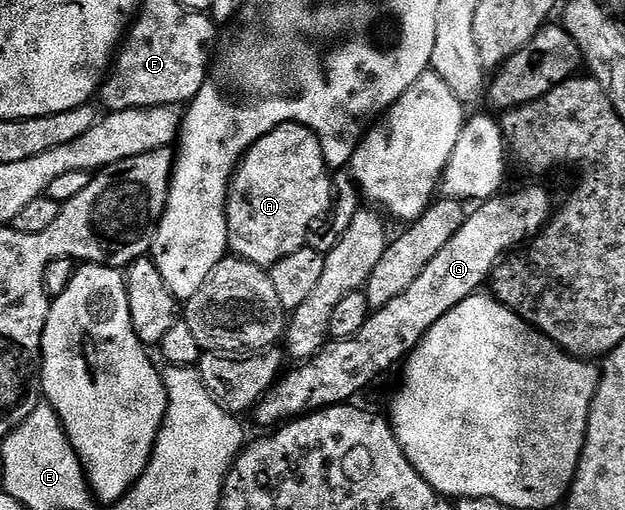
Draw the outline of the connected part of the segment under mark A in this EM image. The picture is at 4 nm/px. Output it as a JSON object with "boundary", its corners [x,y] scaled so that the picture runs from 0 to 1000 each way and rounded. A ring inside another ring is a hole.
{"boundary":[[[453,241],[392,298],[363,369],[363,480],[371,502],[432,527],[450,504],[490,484],[494,441],[510,435],[530,412],[533,343],[528,333],[523,337],[526,314],[517,304],[517,284],[486,241]]]}

